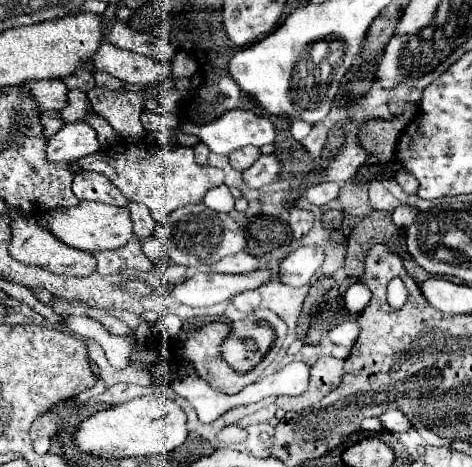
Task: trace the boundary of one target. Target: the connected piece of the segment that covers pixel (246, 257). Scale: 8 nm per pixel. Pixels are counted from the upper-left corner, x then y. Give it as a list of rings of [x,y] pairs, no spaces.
[[[243,250],[235,255],[228,256],[228,258],[222,258],[210,270],[222,272],[222,274],[246,274],[246,272],[256,270],[257,267],[258,258]]]

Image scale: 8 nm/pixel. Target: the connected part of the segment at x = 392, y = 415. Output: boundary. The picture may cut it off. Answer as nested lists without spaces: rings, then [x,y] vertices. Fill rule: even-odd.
[[[388,410],[378,418],[386,426],[386,430],[390,430],[390,432],[410,432],[410,430],[414,430],[414,424],[400,410]]]

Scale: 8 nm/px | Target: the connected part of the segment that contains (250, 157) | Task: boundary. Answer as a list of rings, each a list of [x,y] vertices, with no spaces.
[[[232,152],[228,158],[232,168],[244,172],[248,170],[248,166],[252,166],[252,162],[256,162],[256,158],[260,158],[260,152]]]

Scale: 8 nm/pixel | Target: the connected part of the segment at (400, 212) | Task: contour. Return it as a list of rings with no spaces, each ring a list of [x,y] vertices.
[[[402,206],[402,208],[396,208],[396,210],[394,210],[392,222],[394,222],[398,228],[406,228],[408,224],[414,222],[416,216],[418,216],[418,210],[416,210],[416,208],[406,208],[406,206]]]

